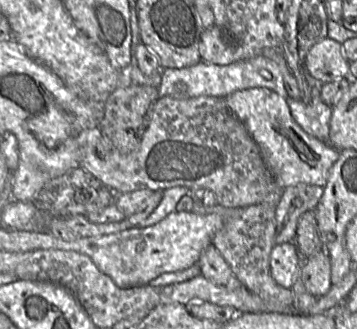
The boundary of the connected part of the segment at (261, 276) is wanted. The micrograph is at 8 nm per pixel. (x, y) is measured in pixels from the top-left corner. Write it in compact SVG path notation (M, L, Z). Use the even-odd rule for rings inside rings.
M194 199L191 211L198 215L219 214L222 217L223 227L214 235L212 244L243 286L264 301L276 301L292 309L292 289L279 285L270 272L270 255L276 246L276 206L268 203L246 207L223 207L219 204L205 206L201 200Z

